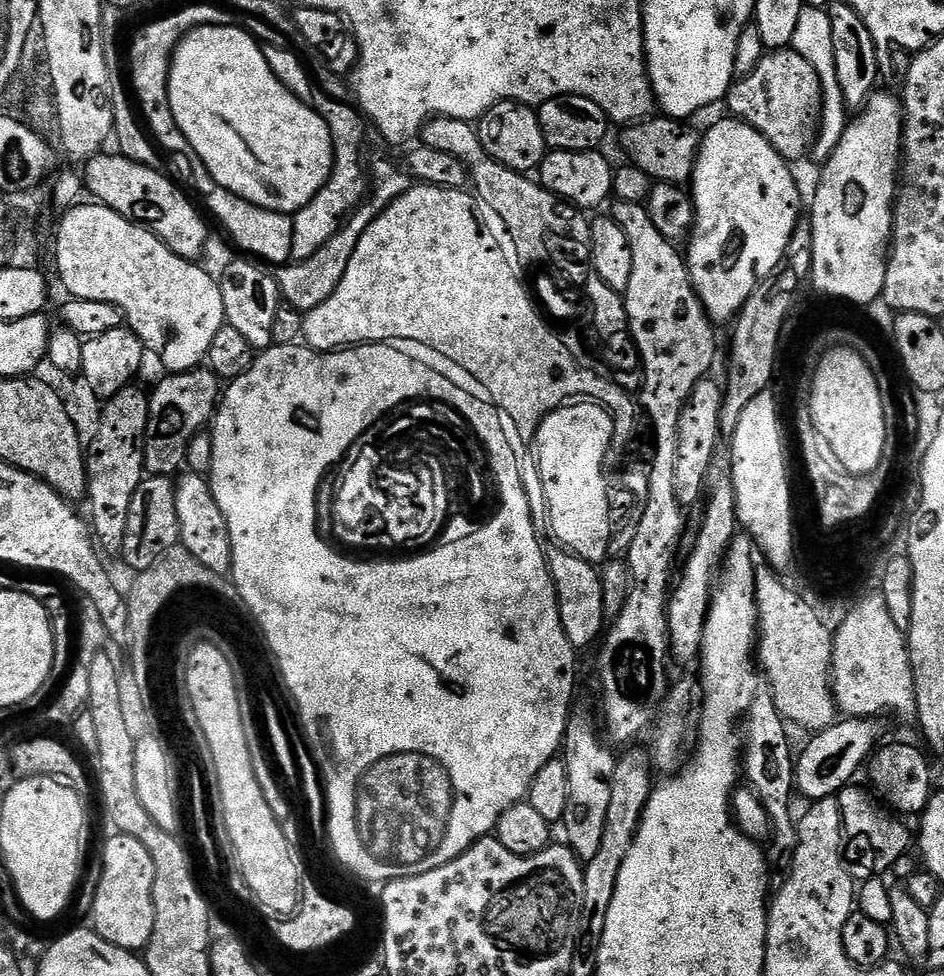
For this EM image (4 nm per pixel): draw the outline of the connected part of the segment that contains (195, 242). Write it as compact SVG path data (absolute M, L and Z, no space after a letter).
M101 154L87 161L82 175L87 191L92 192L93 201L105 204L135 224L143 224L174 254L195 261L203 257L210 231L200 212L188 201L188 196L180 188L175 188L155 167L148 167L128 160L121 154Z

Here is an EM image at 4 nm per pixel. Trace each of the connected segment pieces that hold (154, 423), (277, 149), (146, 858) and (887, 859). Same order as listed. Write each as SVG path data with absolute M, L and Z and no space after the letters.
M207 370L168 374L159 385L151 389L148 401L148 425L144 439L144 470L147 475L172 478L181 471L180 467L182 469L185 467L190 442L209 427L210 421L215 417L221 396L221 381L217 380L213 372Z
M215 22L203 24L202 27L186 33L180 39L176 55L172 57L168 93L170 94L170 110L182 130L182 134L190 142L190 146L194 146L198 158L202 158L206 170L210 170L214 182L219 187L232 191L241 199L248 200L249 203L257 204L258 207L268 211L295 214L298 210L302 210L302 206L306 206L306 202L310 202L310 198L314 198L314 194L318 194L318 190L322 190L328 183L332 173L332 139L326 122L316 113L316 109L312 107L311 103L299 100L294 94L290 94L290 90L286 90L286 86L282 86L282 82L278 82L278 78L274 78L274 70L270 70L270 66L266 62L261 41L253 36L251 31L244 29L243 32L240 28L227 28L224 22Z
M120 835L105 839L103 844L104 869L96 884L90 924L106 942L139 953L154 934L154 858L138 838Z
M851 784L836 796L840 812L843 814L843 869L856 882L883 877L884 872L905 854L910 844L910 834L899 821L901 819L893 816L869 789L866 790L858 787L858 784Z

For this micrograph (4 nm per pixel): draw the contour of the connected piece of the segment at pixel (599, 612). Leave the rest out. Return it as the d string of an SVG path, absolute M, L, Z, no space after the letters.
M552 546L547 549L546 552L548 558L548 569L550 570L550 574L552 575L552 581L554 582L554 586L556 587L556 597L558 598L558 606L560 607L560 617L562 618L562 630L566 630L566 638L570 638L570 642L572 643L573 648L577 650L583 650L583 648L588 648L592 643L599 641L601 639L602 633L606 628L606 620L604 624L604 584L600 581L600 576L598 573L597 565L587 564L585 560L582 558L578 558L575 554L570 551L567 551L559 546Z

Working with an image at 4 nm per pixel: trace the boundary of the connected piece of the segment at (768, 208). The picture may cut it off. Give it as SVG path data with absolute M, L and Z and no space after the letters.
M735 118L720 120L712 125L708 133L703 133L700 153L696 155L696 165L690 181L692 205L696 211L696 221L692 223L690 239L686 247L688 276L696 297L702 302L709 320L717 325L735 321L752 296L752 292L782 262L790 246L790 238L801 223L800 188L792 177L789 161L783 160L749 124Z

